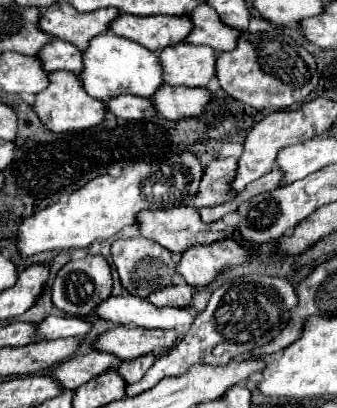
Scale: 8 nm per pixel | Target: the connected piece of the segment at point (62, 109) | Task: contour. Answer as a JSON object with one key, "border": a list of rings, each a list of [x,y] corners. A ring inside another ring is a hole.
{"border":[[[52,71],[48,73],[48,87],[44,91],[40,91],[34,99],[34,113],[38,115],[38,119],[42,121],[42,125],[54,133],[62,133],[62,131],[84,131],[90,127],[96,127],[98,123],[102,123],[104,113],[106,113],[106,105],[94,97],[90,97],[82,85],[78,85],[78,79],[74,73],[70,71]]]}

